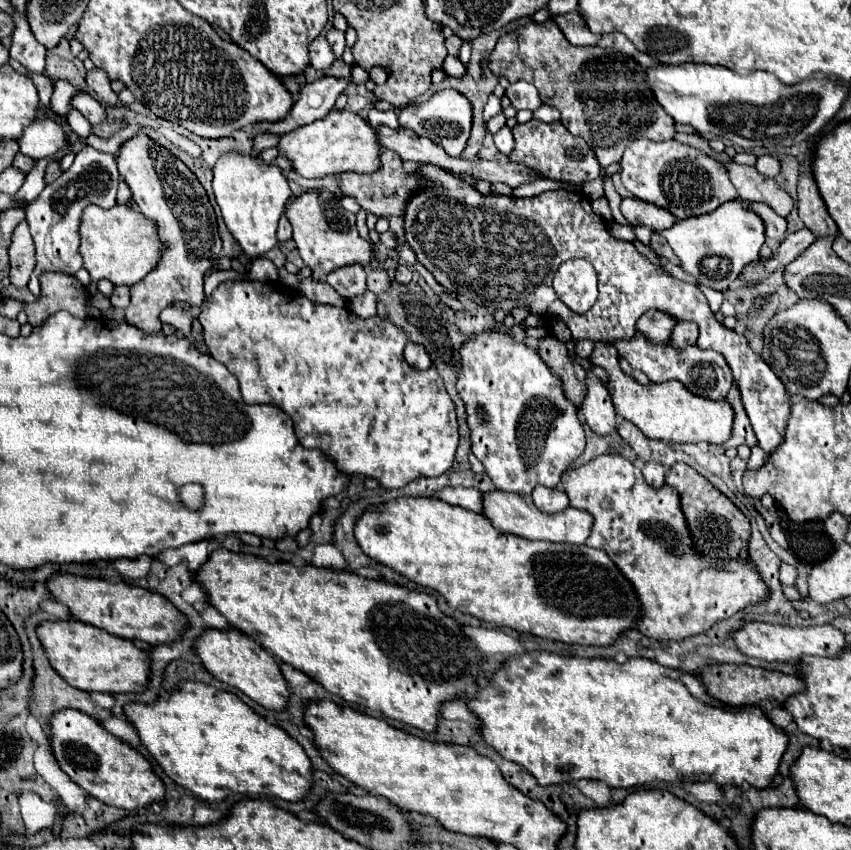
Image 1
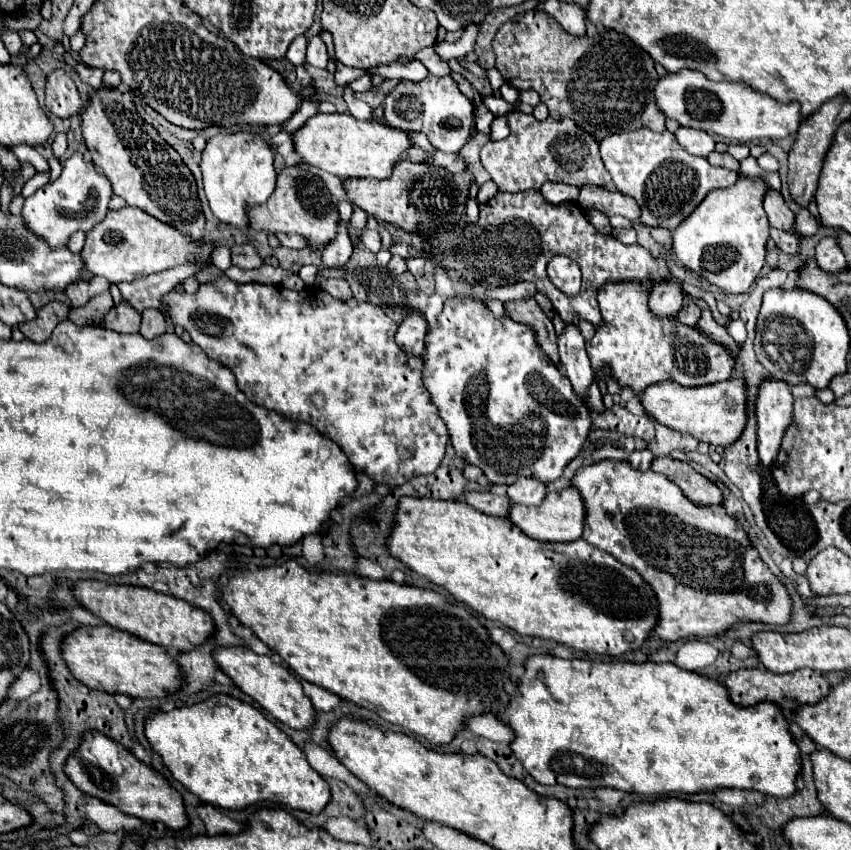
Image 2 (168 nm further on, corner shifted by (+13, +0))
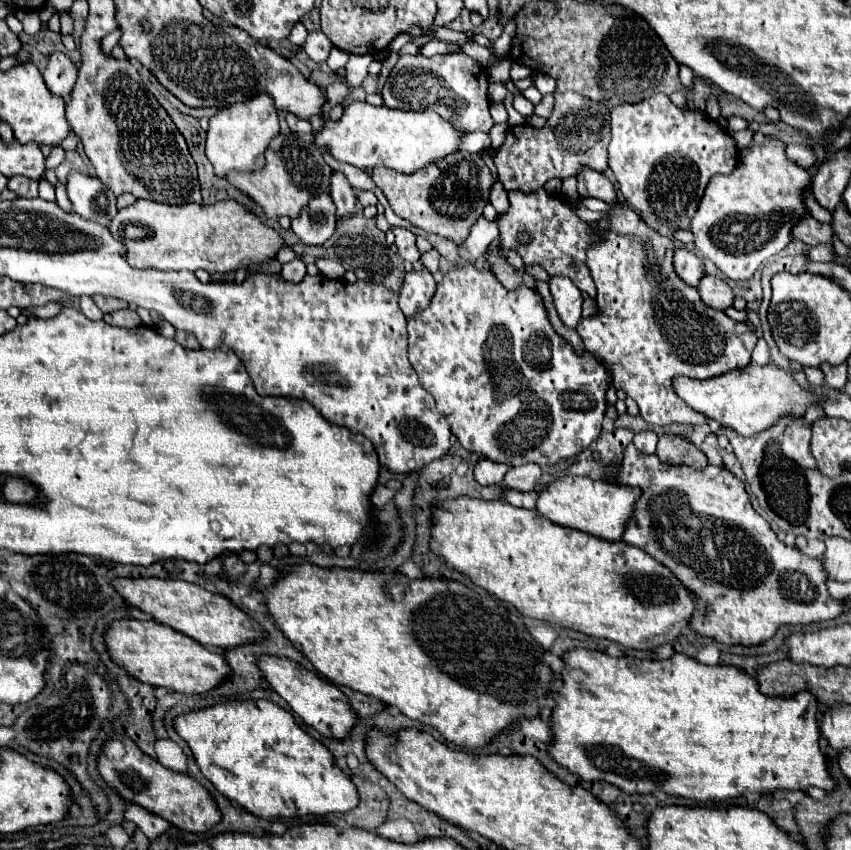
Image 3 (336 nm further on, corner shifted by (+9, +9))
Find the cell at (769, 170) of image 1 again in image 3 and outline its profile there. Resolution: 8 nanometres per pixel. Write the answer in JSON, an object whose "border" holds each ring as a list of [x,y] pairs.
{"border":[[[791,143],[791,145],[787,145],[787,157],[793,163],[797,163],[799,167],[803,167],[803,169],[807,169],[807,167],[811,167],[815,163],[815,155],[813,155],[811,147],[805,145],[805,143]]]}

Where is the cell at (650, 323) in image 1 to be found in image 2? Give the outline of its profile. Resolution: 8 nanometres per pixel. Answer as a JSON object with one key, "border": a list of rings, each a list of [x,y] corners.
{"border":[[[673,278],[663,280],[659,284],[655,284],[655,288],[651,290],[649,296],[649,304],[651,310],[657,316],[673,316],[679,312],[679,308],[685,302],[685,290],[681,288],[681,284],[677,284]]]}

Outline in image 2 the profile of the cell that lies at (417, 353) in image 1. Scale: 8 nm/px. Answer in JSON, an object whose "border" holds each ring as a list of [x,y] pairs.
{"border":[[[413,310],[399,324],[395,340],[397,340],[399,348],[403,348],[403,352],[407,352],[409,356],[421,356],[425,334],[427,334],[427,320],[421,312]]]}

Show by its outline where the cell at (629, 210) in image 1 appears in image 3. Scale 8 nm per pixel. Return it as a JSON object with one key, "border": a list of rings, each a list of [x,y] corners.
{"border":[[[583,167],[583,171],[579,173],[579,193],[587,193],[589,197],[595,197],[595,199],[601,199],[609,205],[613,203],[619,203],[619,197],[617,197],[617,191],[613,187],[613,183],[603,175],[603,173],[597,173],[593,169],[587,169]]]}

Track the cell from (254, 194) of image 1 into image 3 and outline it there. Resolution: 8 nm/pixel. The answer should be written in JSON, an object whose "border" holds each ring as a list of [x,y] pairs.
{"border":[[[257,95],[247,103],[225,107],[209,119],[205,155],[219,179],[227,179],[229,171],[261,171],[265,163],[265,149],[269,147],[271,139],[275,139],[275,135],[279,135],[277,109],[273,107],[271,97]]]}

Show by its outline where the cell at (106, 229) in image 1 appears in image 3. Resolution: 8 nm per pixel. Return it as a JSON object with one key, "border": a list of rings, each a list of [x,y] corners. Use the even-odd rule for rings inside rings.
{"border":[[[137,199],[133,205],[121,209],[115,219],[109,223],[109,231],[111,235],[115,235],[115,239],[123,239],[123,245],[127,247],[127,263],[131,263],[131,267],[149,267],[149,269],[157,269],[157,271],[197,271],[197,269],[205,269],[209,273],[225,273],[225,271],[235,271],[239,265],[249,265],[249,263],[261,263],[267,261],[269,257],[277,255],[277,249],[283,245],[281,237],[277,231],[273,231],[271,227],[263,225],[259,221],[259,217],[251,215],[243,205],[235,203],[235,201],[219,201],[215,205],[195,205],[195,203],[187,203],[187,205],[163,205],[163,203],[155,203],[149,199]],[[125,225],[143,225],[147,227],[149,235],[145,239],[125,239],[123,231]]]}

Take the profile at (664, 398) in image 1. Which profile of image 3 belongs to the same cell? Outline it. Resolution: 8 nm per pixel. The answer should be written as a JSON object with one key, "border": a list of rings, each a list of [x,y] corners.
{"border":[[[753,363],[727,375],[717,375],[715,379],[699,381],[691,377],[675,377],[673,389],[675,395],[681,397],[691,409],[703,413],[707,419],[719,421],[723,427],[733,429],[741,437],[757,435],[759,431],[771,427],[785,413],[791,413],[797,419],[809,405],[817,403],[817,399],[809,391],[803,391],[785,371],[771,365],[761,367]]]}

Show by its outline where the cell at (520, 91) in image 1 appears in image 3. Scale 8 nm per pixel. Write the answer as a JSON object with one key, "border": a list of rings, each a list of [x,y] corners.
{"border":[[[535,73],[535,75],[533,75],[533,87],[535,87],[541,95],[553,93],[553,91],[555,91],[555,79],[551,79],[549,75],[543,75],[543,73]]]}

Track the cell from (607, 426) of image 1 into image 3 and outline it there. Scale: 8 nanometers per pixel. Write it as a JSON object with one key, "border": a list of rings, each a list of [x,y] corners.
{"border":[[[551,277],[549,287],[563,325],[569,329],[577,329],[581,321],[581,303],[583,303],[581,291],[567,277]]]}

